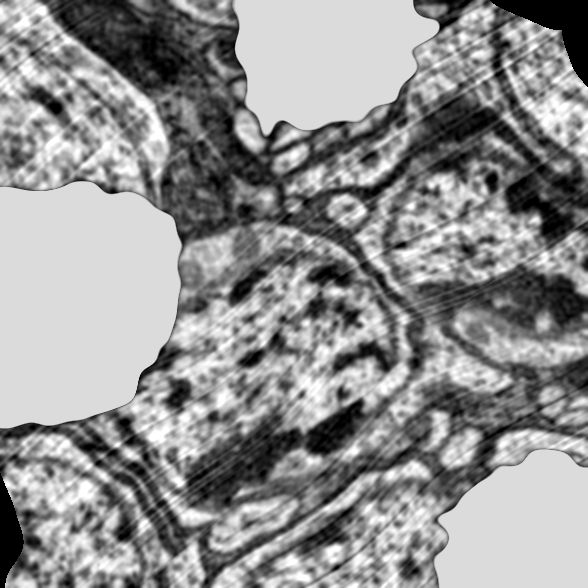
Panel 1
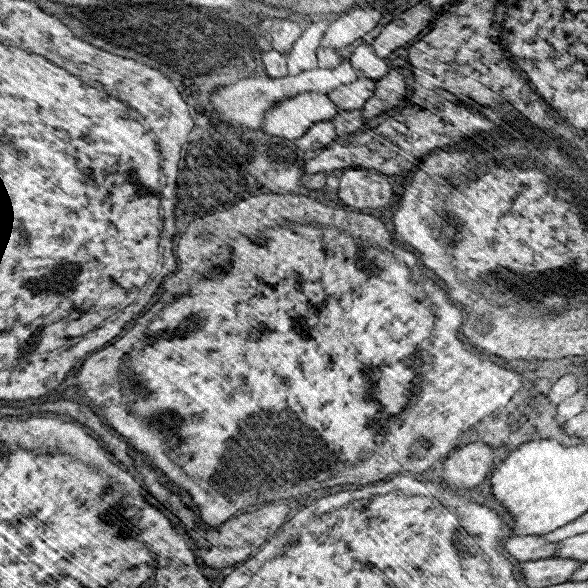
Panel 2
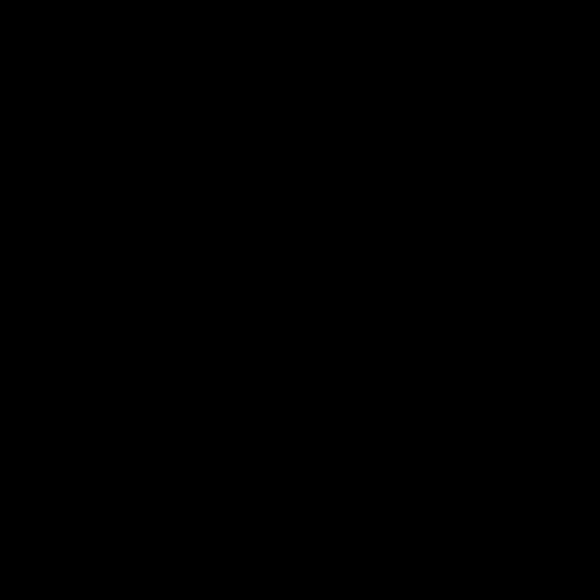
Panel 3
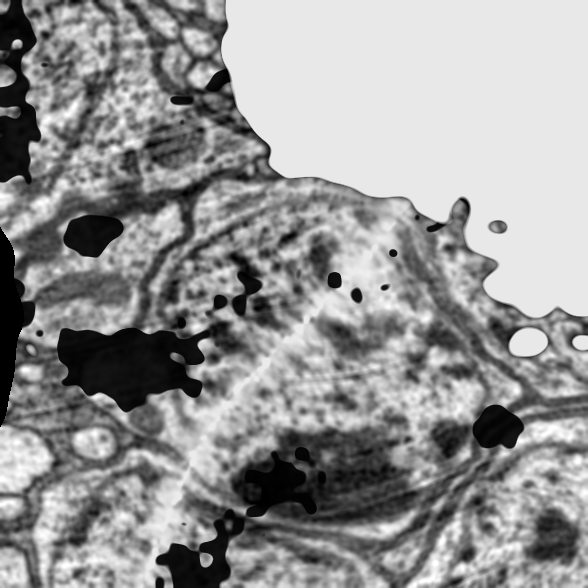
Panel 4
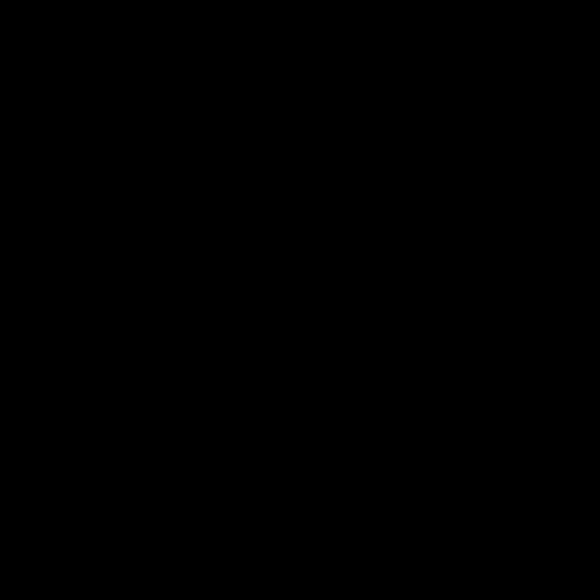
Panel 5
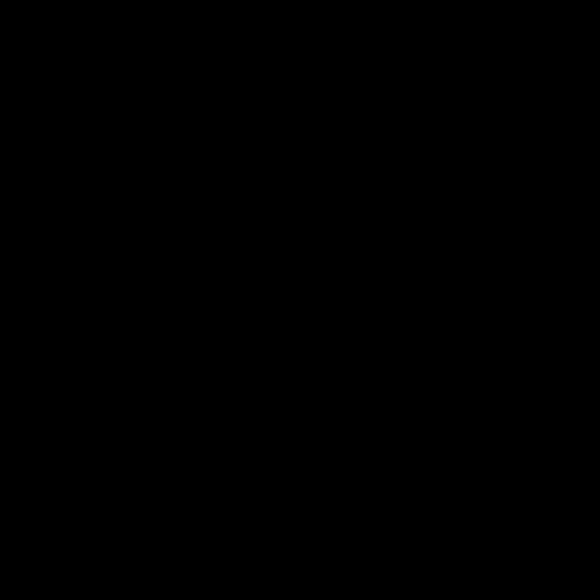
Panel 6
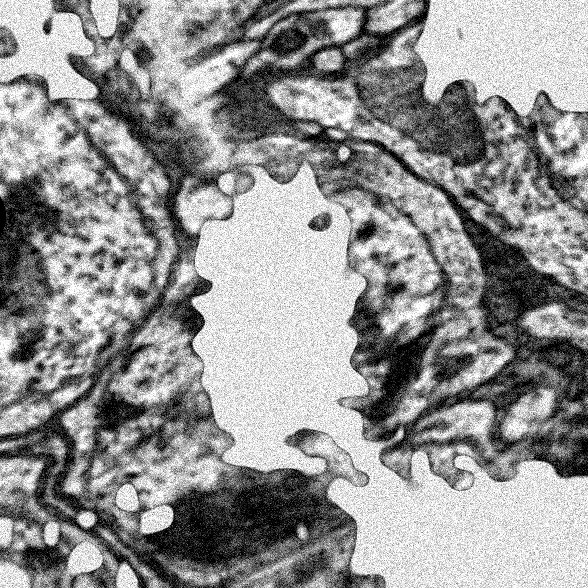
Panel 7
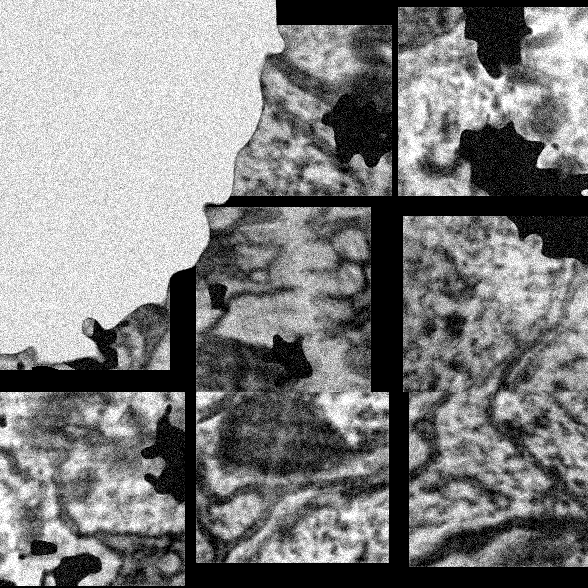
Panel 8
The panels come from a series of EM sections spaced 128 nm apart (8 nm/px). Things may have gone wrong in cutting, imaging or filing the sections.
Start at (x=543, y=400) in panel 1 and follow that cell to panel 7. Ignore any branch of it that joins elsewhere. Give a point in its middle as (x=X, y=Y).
(x=554, y=320)

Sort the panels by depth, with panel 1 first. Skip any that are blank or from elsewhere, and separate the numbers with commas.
1, 2, 8, 4, 7

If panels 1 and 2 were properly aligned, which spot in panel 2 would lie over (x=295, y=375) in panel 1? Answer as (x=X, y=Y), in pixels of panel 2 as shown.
(x=317, y=366)

